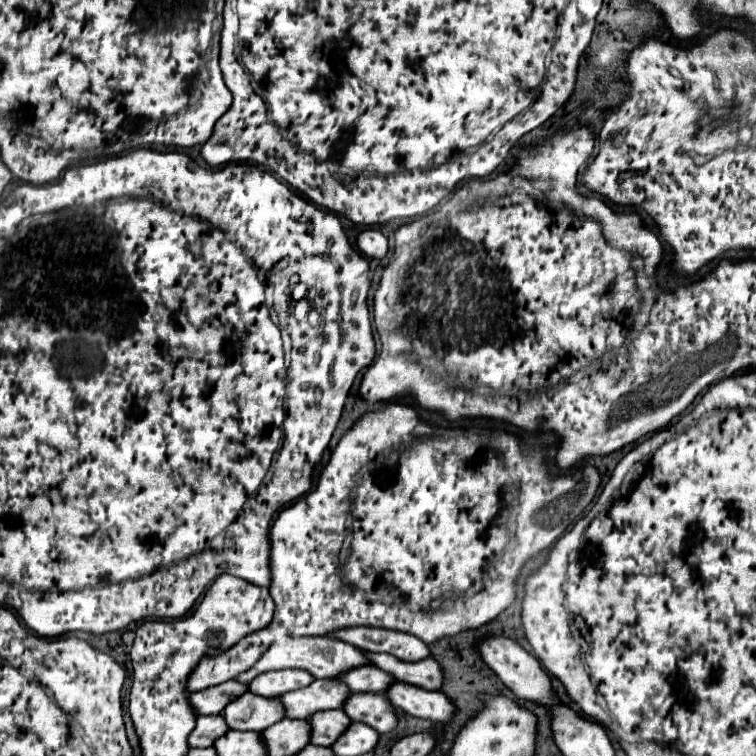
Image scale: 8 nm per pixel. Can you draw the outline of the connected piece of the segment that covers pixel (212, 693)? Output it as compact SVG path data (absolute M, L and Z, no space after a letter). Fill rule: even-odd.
M228 680L224 684L212 686L208 690L188 694L188 702L196 710L196 714L220 714L224 710L224 706L230 702L230 698L236 698L246 690L248 690L246 684Z

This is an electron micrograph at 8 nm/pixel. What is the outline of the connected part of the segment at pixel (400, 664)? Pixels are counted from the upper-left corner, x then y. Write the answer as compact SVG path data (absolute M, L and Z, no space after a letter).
M366 652L364 656L372 666L378 666L380 670L392 674L396 680L422 686L426 690L438 690L440 688L440 666L436 666L434 658L424 658L418 662L404 662L390 654L374 654Z

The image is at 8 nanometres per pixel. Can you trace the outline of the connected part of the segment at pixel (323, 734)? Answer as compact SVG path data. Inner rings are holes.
M324 710L308 718L310 744L330 746L350 724L344 710Z

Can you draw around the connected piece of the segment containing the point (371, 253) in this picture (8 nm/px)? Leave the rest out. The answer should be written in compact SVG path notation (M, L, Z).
M364 230L356 238L356 246L368 258L384 258L388 252L388 240L378 230Z

